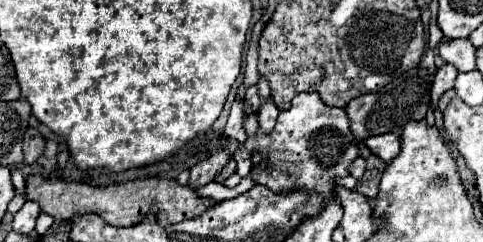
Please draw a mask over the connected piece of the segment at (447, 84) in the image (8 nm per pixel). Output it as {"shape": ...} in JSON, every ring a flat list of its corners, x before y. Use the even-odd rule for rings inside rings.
{"shape":[[445,63,441,69,437,69,435,83,433,83,433,89,431,89,431,97,433,97,433,101,439,99,445,91,453,89,457,75,459,75,459,71,453,69,453,65,449,65,449,63]]}

